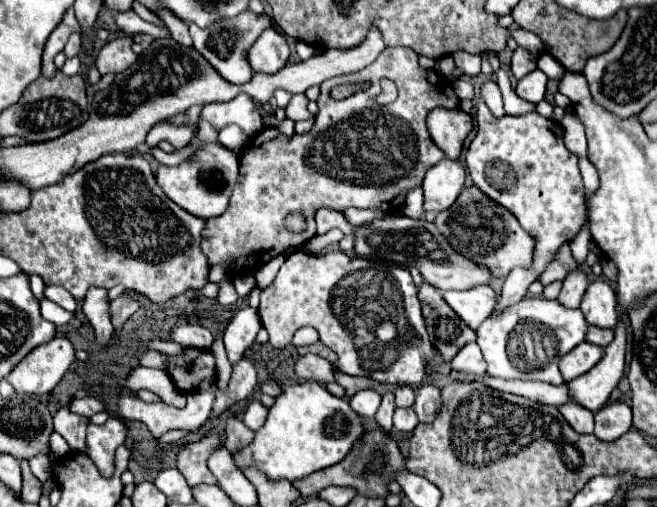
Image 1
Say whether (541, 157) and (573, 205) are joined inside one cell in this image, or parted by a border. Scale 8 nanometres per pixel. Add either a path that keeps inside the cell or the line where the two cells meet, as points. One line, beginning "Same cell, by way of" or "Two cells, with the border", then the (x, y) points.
Same cell, by way of (560, 166), (567, 209)

